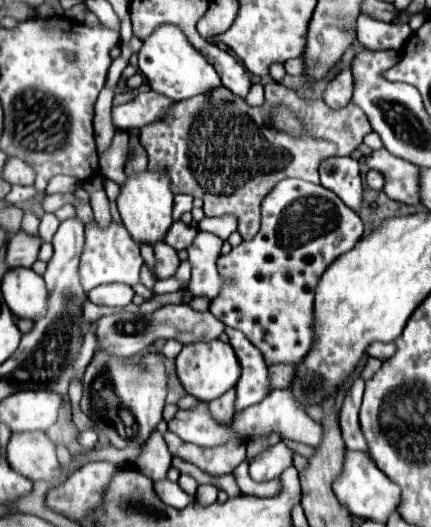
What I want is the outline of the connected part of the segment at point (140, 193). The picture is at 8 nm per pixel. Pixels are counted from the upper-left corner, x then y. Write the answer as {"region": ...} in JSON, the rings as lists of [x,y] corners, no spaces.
{"region":[[[141,172],[137,176],[129,176],[121,194],[117,198],[117,208],[125,228],[137,244],[155,246],[165,240],[169,226],[173,224],[173,192],[169,190],[169,178],[163,172]]]}

